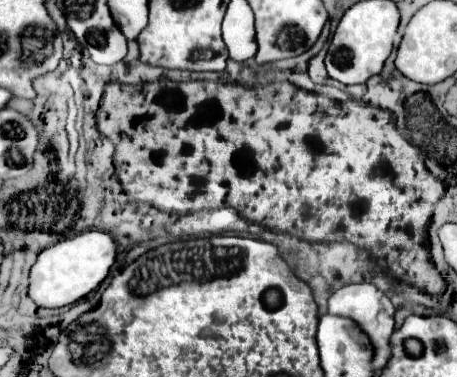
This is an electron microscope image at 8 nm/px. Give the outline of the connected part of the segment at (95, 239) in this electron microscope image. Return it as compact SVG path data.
M82 231L38 253L28 277L28 297L38 307L66 307L94 291L108 275L116 257L116 245L104 231Z

